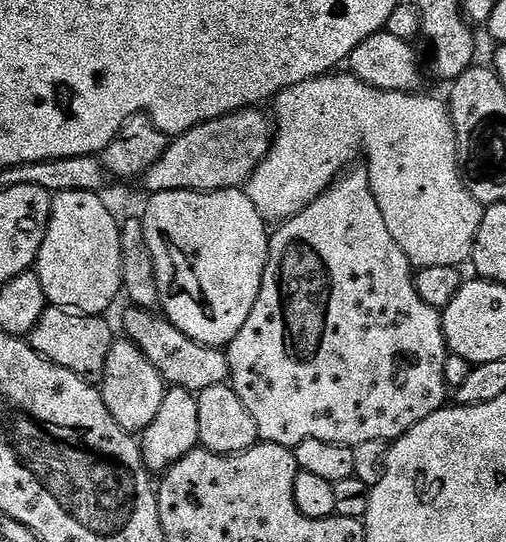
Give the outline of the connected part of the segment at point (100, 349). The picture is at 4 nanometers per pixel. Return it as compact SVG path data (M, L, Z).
M49 305L44 314L36 321L36 327L30 332L30 345L42 357L56 365L73 370L81 376L103 375L106 356L114 341L112 326L107 317L94 314L73 312L63 306Z

